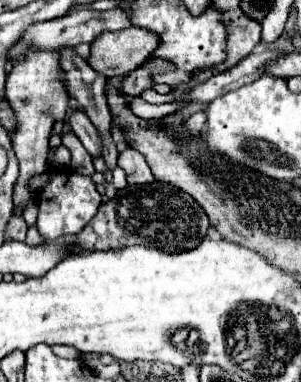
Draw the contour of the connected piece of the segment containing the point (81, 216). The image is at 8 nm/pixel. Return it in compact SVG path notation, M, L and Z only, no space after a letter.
M52 170L46 186L36 196L38 202L38 222L36 228L40 236L50 242L62 236L76 236L84 230L84 226L94 218L102 198L96 190L96 184L88 176L82 176L74 170Z

